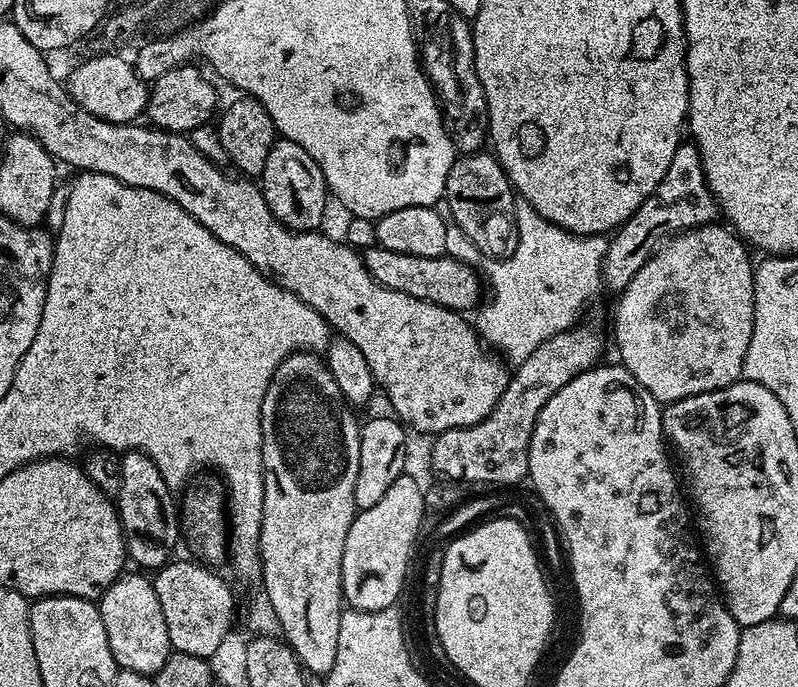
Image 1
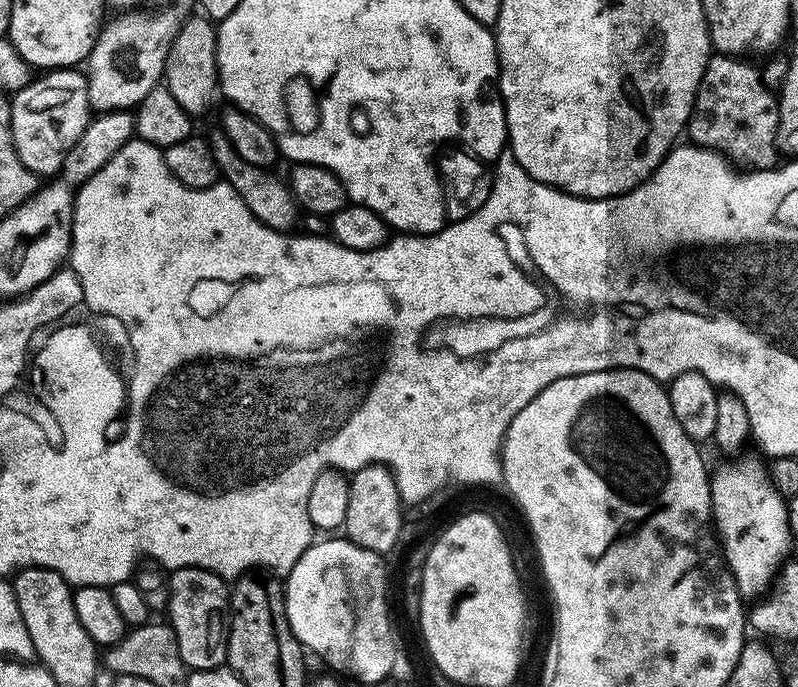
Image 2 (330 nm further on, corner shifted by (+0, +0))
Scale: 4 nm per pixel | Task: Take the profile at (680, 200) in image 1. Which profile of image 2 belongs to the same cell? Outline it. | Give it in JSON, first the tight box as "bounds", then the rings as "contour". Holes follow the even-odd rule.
{"bounds":[686,54,780,170],"contour":[[[716,54],[709,59],[706,70],[702,77],[702,83],[699,85],[696,94],[696,105],[692,107],[692,116],[688,119],[688,126],[686,129],[686,136],[693,144],[699,144],[701,148],[715,148],[718,152],[723,152],[728,157],[729,161],[735,162],[737,165],[743,166],[748,170],[767,170],[777,167],[778,160],[776,160],[776,148],[778,152],[778,141],[780,140],[780,105],[778,103],[777,93],[771,92],[770,89],[764,85],[764,76],[751,64],[751,59],[741,58],[738,56],[730,56],[727,54]]]}

